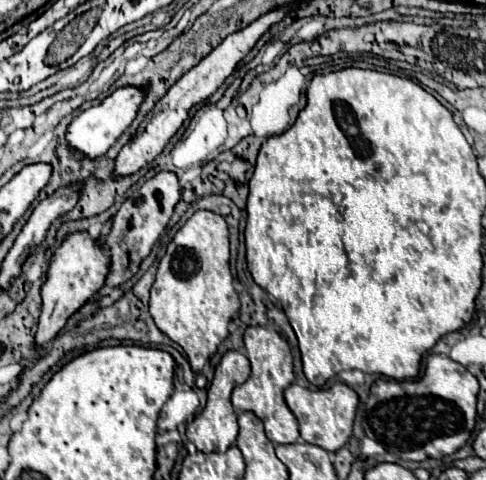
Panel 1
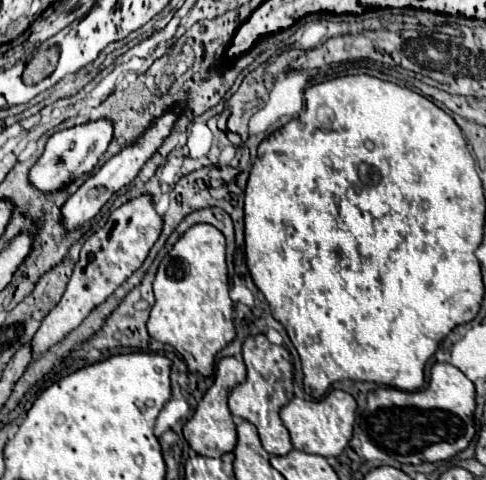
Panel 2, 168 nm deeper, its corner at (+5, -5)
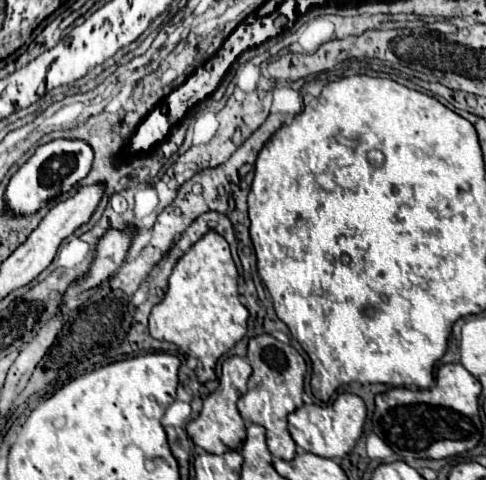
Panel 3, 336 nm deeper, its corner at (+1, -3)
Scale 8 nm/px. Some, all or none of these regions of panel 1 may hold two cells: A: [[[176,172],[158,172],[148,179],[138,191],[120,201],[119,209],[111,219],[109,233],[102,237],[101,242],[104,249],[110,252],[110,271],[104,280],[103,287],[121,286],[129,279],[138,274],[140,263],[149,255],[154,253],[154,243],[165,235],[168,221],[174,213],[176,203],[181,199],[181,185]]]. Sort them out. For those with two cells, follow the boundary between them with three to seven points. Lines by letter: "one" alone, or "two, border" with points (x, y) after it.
A: one

